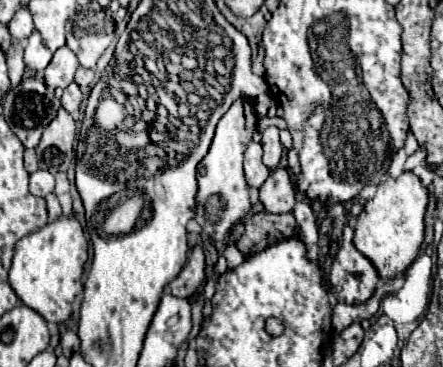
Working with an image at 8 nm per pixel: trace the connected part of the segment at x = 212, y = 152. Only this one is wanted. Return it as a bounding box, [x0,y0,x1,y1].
[194,99,252,241]

